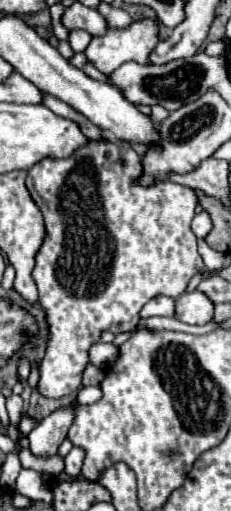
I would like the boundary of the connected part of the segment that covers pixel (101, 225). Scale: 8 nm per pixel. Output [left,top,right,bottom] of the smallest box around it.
[26,140,204,398]

